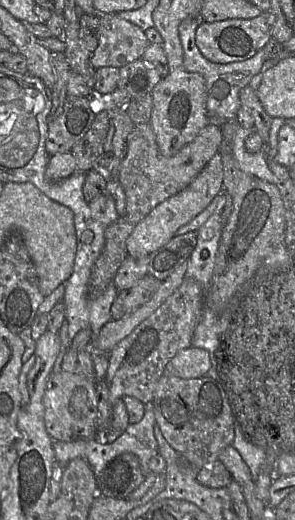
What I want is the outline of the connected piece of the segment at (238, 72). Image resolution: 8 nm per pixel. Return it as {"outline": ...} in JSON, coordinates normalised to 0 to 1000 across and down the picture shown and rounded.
{"outline":[[[637,33],[603,52],[607,73],[620,94],[620,127],[637,138],[675,140],[698,160],[702,192],[698,208],[708,225],[739,225],[753,238],[773,231],[797,229],[817,208],[810,179],[817,171],[841,165],[858,146],[875,142],[902,115],[895,94],[881,94],[851,112],[783,121],[725,121],[698,113],[664,85],[664,58],[681,44],[678,33]]]}

